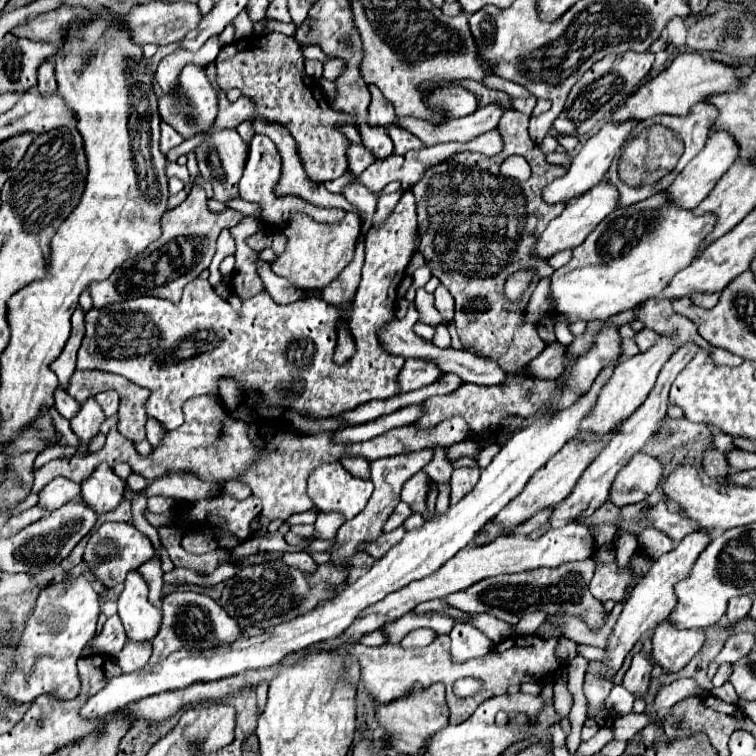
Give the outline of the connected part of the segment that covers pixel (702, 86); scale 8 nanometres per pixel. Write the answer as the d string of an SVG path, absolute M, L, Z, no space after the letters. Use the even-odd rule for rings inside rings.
M682 53L678 55L668 69L664 69L658 77L644 83L638 91L634 91L622 105L618 105L610 117L612 123L618 121L642 121L658 113L666 115L686 115L692 105L698 101L704 101L712 93L722 91L734 91L734 87L740 87L738 71L716 61L706 61L698 53Z

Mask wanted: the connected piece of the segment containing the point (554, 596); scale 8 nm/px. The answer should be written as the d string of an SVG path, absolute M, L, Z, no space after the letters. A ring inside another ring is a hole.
M574 561L564 563L560 567L540 567L534 571L514 573L514 575L496 575L490 579L484 579L480 583L474 583L470 589L450 594L446 597L446 603L466 613L490 613L496 619L506 621L508 625L516 625L520 621L520 615L532 613L532 611L544 611L550 615L576 615L582 617L590 627L600 627L606 621L606 615L602 611L602 603L594 599L588 591L588 581L594 573L594 561ZM474 597L474 607L468 603Z

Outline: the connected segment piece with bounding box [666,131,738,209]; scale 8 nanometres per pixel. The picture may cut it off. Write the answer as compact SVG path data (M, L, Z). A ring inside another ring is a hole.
M714 131L708 137L706 147L684 167L684 171L666 189L666 197L676 207L694 209L710 193L710 187L714 187L714 183L720 179L720 175L724 175L724 171L736 161L736 157L738 157L738 147L736 147L734 139L730 137L730 133L726 133L726 131Z

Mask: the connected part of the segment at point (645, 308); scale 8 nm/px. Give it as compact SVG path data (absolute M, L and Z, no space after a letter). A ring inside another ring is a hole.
M650 299L650 303L642 303L642 307L634 307L634 313L644 323L644 327L658 331L658 335L670 335L676 347L682 347L686 343L696 343L698 347L712 351L712 345L698 335L696 325L688 317L674 313L670 301Z

